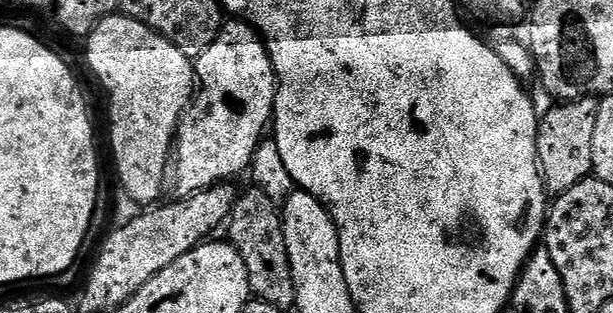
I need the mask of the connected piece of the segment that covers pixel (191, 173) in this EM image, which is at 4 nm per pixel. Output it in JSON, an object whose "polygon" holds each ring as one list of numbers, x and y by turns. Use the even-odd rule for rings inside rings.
{"polygon":[[230,19,223,24,212,47,197,54,194,61,196,96,178,127,176,160,172,169,178,172,178,185,182,191,207,189,219,183,229,182,237,173,245,174,254,158,256,147,263,141,265,131,274,115,274,100,278,94,278,77,257,29,241,19]]}

